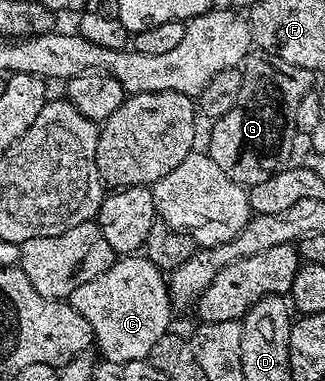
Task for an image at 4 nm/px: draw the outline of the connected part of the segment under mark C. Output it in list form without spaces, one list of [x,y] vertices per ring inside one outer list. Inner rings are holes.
[[[124,254],[113,260],[110,270],[78,286],[70,303],[90,322],[95,347],[100,347],[104,351],[103,359],[110,362],[147,360],[154,342],[170,331],[168,323],[174,315],[165,273],[143,254]]]

